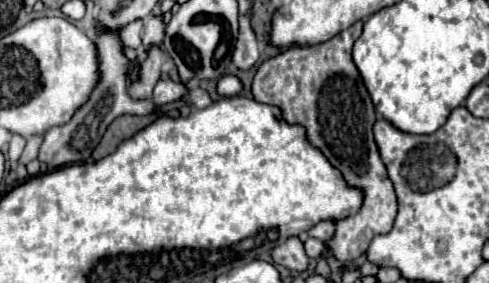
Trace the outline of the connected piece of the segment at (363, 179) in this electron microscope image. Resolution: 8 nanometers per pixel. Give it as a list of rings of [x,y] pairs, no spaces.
[[[355,22],[327,42],[315,46],[291,46],[265,60],[253,78],[253,98],[277,106],[287,124],[303,126],[309,144],[321,150],[351,188],[363,192],[361,210],[335,220],[335,234],[325,242],[325,250],[341,262],[353,262],[363,256],[371,238],[387,234],[397,216],[397,198],[373,136],[373,124],[377,120],[375,106],[351,54],[361,30],[363,22]]]

